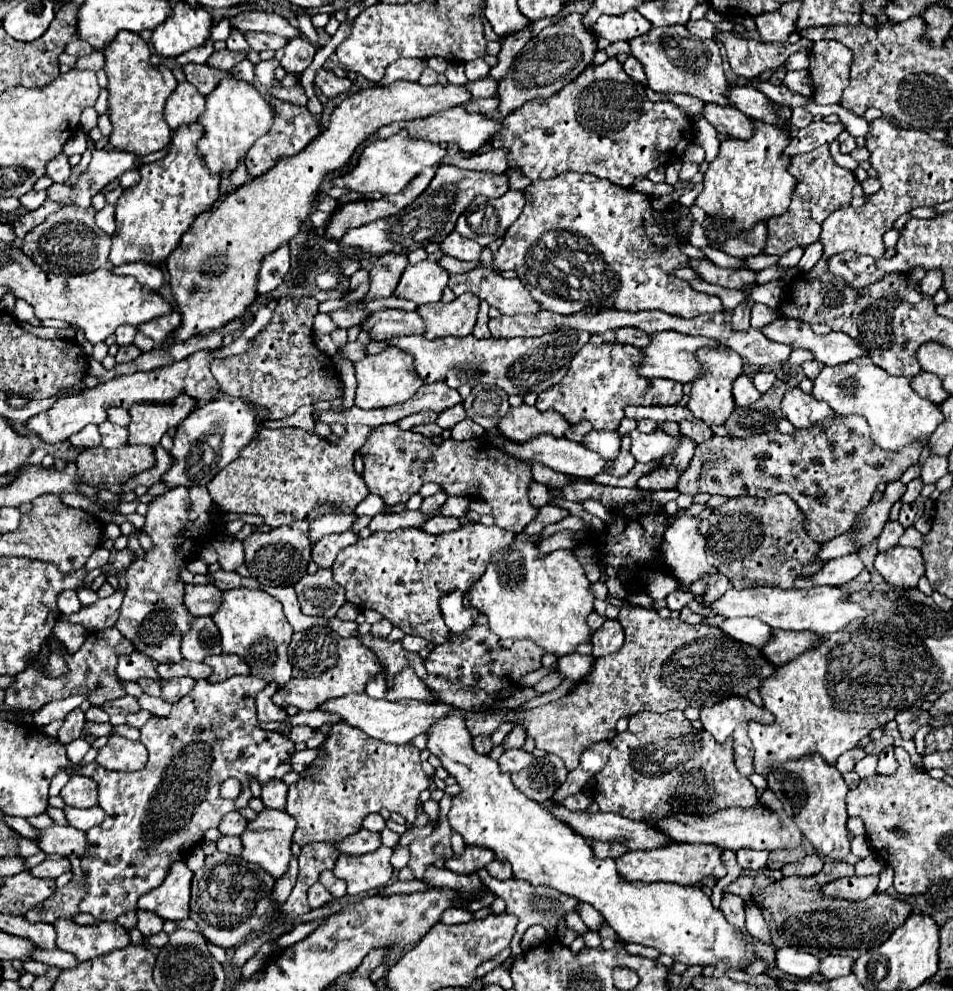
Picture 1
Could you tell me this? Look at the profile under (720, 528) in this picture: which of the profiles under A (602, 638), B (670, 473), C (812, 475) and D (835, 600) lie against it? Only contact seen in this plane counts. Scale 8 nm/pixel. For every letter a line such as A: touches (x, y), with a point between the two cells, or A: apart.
A: apart
B: apart
C: touches (793, 501)
D: touches (763, 585)

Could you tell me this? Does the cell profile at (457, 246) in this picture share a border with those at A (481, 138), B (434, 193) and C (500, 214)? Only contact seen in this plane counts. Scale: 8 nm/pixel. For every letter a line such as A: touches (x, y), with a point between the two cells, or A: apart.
A: apart
B: touches (446, 235)
C: touches (468, 238)

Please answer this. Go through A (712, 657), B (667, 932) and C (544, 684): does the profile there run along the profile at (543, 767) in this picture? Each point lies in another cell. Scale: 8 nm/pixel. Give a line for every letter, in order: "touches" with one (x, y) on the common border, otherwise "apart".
A: touches (561, 759)
B: touches (523, 793)
C: apart

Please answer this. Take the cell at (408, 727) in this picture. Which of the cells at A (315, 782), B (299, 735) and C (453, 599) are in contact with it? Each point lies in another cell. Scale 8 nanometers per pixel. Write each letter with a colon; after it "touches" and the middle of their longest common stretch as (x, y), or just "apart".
A: touches (374, 737)
B: apart
C: apart

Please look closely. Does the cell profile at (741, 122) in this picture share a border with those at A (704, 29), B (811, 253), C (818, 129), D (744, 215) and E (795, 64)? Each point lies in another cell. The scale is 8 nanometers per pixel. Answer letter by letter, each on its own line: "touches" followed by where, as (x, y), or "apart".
A: apart
B: apart
C: apart
D: touches (744, 139)
E: apart

